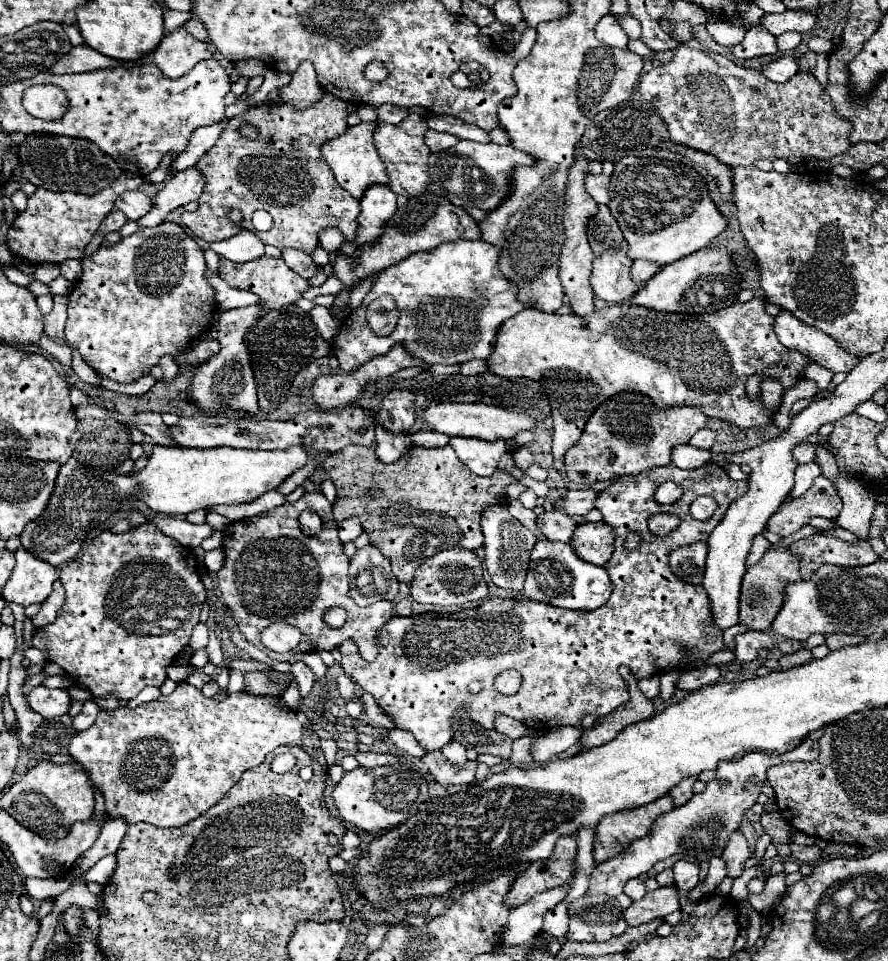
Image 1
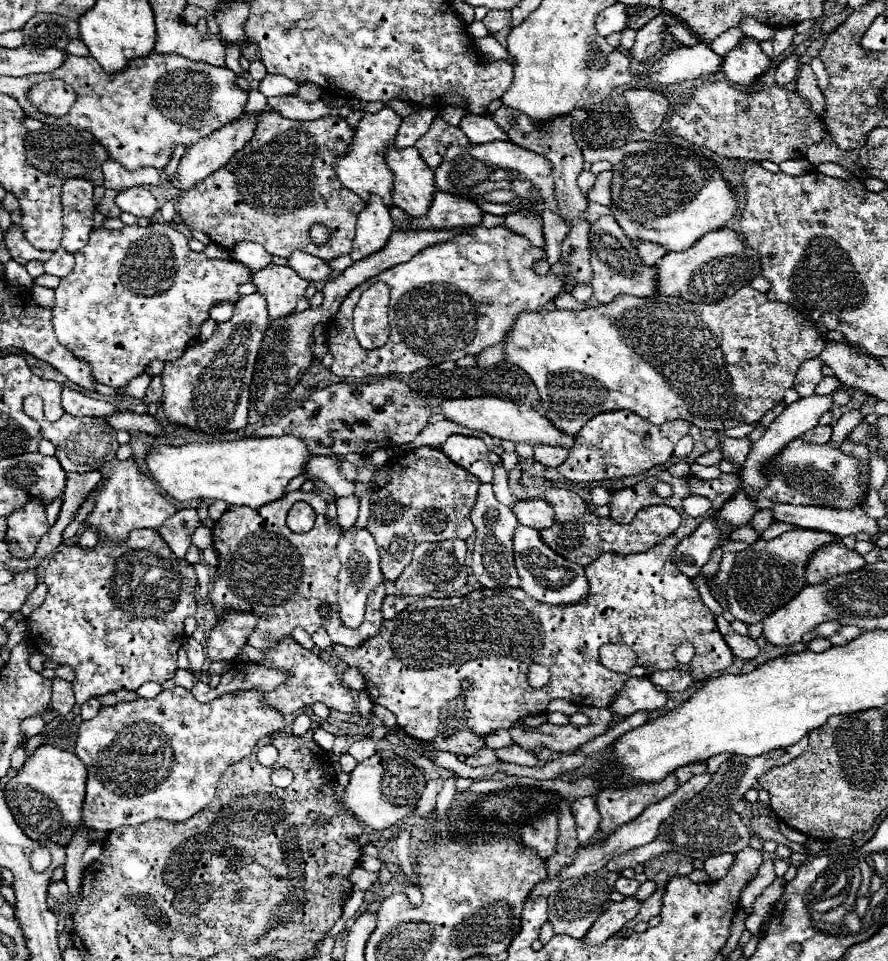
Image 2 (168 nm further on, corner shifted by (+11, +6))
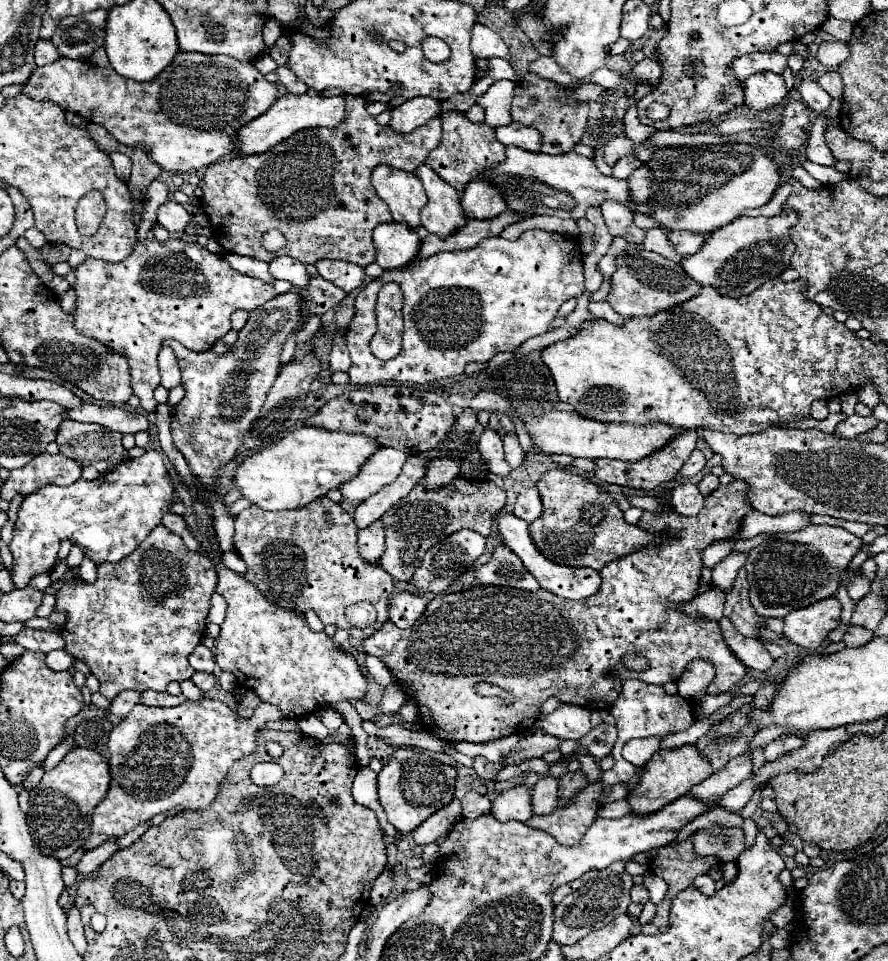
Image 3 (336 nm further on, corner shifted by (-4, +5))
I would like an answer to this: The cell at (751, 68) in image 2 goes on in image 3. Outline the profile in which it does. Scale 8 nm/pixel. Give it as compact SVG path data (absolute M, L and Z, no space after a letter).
M773 72L753 74L745 80L745 106L751 110L769 110L787 96L783 76Z

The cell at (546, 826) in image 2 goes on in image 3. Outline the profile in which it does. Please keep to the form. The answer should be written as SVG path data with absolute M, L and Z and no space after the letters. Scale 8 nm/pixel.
M547 776L541 778L533 788L533 812L535 814L551 814L557 808L557 778Z

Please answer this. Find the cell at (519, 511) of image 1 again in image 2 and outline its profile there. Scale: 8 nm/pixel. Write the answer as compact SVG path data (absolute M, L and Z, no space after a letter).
M502 465L494 467L492 487L494 487L494 495L496 495L496 499L498 499L500 503L504 503L504 505L510 507L510 509L516 507L516 499L514 499L514 495L512 495L510 489L508 489L508 475L506 475L506 471L504 471Z

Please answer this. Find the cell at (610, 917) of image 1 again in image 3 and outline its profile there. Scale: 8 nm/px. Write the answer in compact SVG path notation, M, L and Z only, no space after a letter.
M615 862L609 868L601 870L601 878L593 878L585 882L579 890L573 894L565 896L557 906L555 906L555 922L553 922L553 940L557 944L575 944L589 932L607 926L615 916L625 914L627 906L631 902L629 890L633 886L631 876L625 872L625 862Z

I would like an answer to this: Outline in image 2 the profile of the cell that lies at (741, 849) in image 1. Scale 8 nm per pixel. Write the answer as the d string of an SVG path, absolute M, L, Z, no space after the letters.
M720 853L720 855L714 855L710 857L706 863L704 863L704 869L710 877L710 881L718 881L718 879L724 879L724 875L728 875L730 867L732 867L732 853Z

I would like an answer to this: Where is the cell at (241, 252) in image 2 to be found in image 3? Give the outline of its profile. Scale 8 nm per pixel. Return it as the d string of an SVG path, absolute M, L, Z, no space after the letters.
M287 256L275 258L269 264L269 270L271 270L271 274L275 278L287 280L287 282L291 282L297 288L303 288L303 284L307 284L307 280L309 280L309 274L305 270L305 264L293 260L293 258L287 258Z

